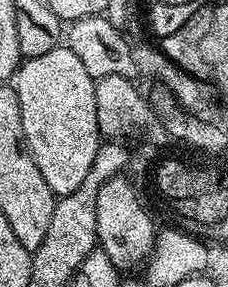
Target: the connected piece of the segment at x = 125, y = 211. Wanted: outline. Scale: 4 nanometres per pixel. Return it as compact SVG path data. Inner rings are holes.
M126 175L108 179L108 183L100 187L100 195L96 195L96 231L101 252L112 259L119 271L134 269L138 264L139 268L149 258L150 251L154 248L156 224Z

